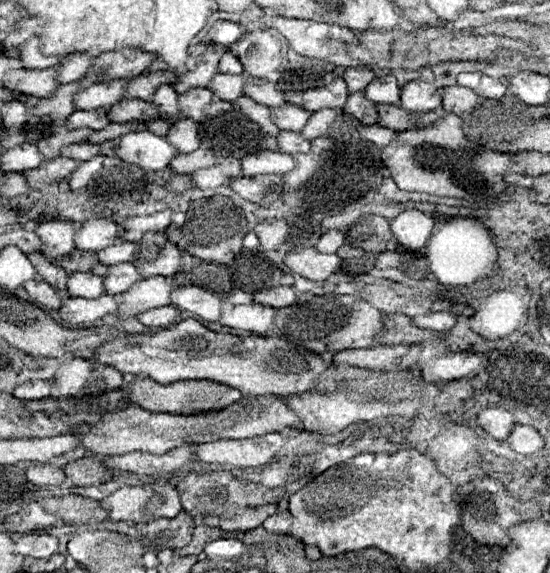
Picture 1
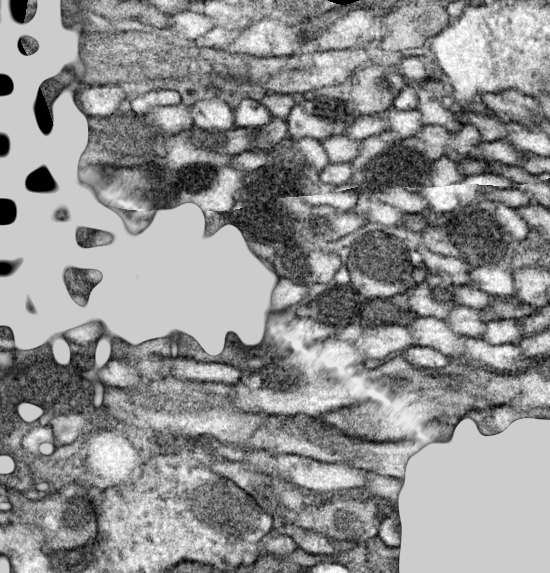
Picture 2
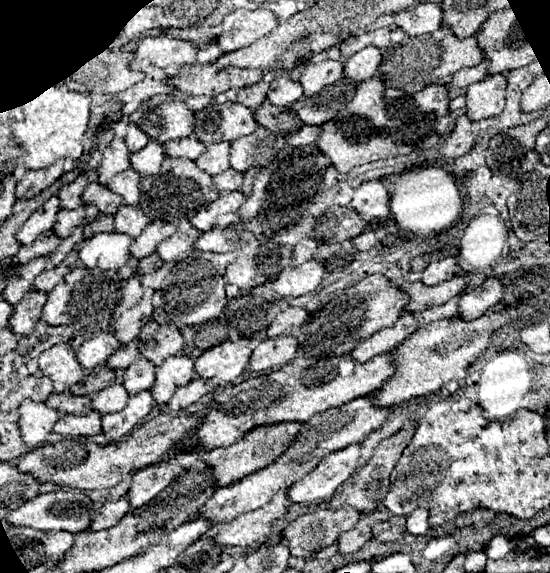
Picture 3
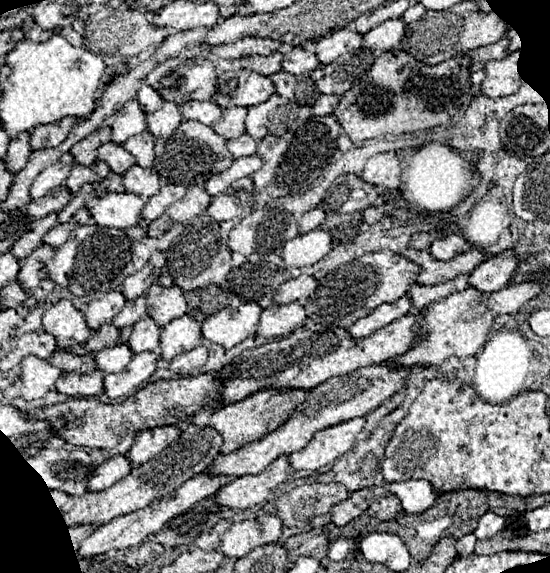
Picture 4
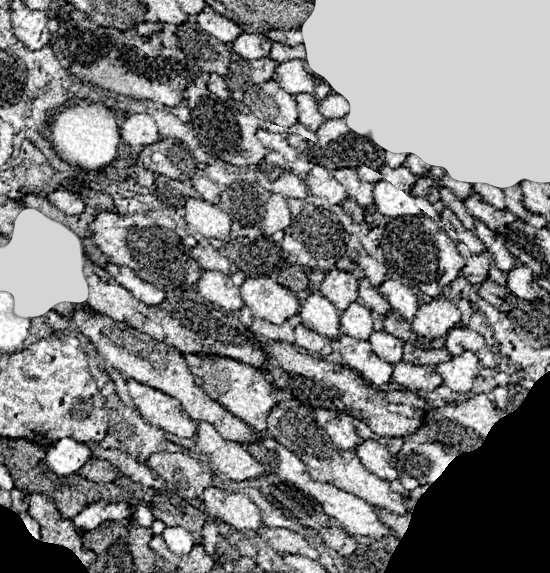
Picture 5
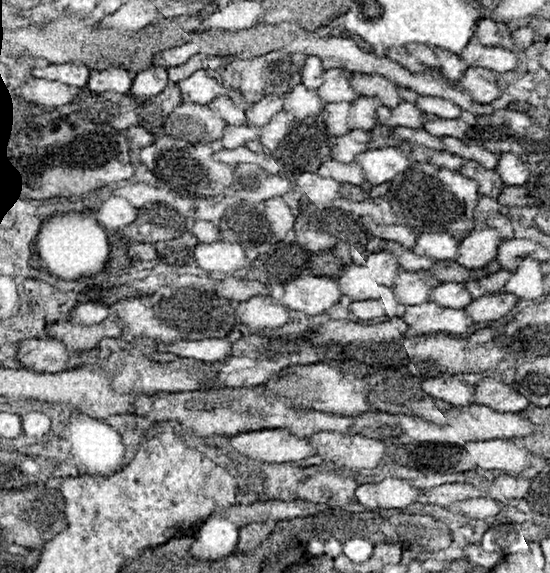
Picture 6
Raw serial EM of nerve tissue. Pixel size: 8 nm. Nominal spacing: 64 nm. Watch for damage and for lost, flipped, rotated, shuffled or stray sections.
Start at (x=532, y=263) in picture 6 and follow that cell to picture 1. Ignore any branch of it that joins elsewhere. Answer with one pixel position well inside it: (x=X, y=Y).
(x=11, y=269)

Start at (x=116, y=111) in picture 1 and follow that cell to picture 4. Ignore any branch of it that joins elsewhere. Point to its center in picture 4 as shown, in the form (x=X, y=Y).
(x=79, y=175)

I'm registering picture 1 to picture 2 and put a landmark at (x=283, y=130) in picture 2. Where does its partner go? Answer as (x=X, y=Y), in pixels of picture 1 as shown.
(x=352, y=104)

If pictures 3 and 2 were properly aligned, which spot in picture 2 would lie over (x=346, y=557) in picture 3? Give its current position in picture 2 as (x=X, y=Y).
(x=326, y=556)

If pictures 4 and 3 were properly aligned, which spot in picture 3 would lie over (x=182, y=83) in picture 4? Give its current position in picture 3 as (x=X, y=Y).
(x=170, y=119)

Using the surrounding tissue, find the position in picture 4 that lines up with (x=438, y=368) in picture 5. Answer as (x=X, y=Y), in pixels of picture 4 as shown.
(x=63, y=373)

